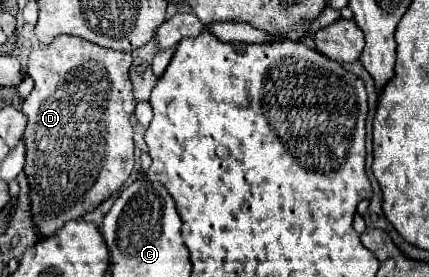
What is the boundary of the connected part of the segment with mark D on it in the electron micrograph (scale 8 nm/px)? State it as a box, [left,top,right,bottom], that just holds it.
[23,35,135,237]

